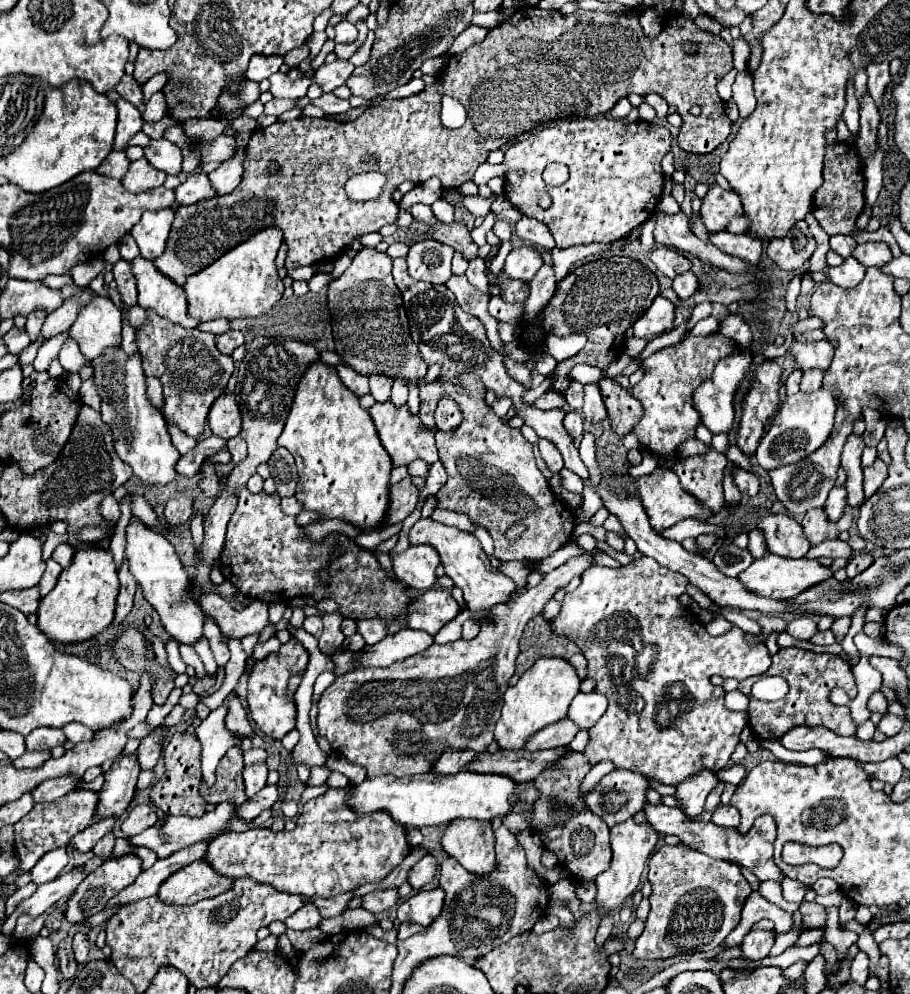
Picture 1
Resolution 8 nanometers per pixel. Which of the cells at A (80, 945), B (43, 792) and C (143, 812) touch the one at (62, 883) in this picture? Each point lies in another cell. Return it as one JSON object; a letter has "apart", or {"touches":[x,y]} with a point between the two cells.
{"A":"apart","B":"apart","C":"apart"}

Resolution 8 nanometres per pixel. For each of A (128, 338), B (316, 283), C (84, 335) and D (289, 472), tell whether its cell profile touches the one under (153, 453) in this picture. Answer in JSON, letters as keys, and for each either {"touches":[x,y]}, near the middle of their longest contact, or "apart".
{"A":{"touches":[127,353]},"B":"apart","C":{"touches":[104,349]},"D":"apart"}

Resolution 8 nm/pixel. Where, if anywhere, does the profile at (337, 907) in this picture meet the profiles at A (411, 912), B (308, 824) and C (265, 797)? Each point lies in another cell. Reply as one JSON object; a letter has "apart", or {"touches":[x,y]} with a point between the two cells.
{"A":"apart","B":{"touches":[328,897]},"C":"apart"}

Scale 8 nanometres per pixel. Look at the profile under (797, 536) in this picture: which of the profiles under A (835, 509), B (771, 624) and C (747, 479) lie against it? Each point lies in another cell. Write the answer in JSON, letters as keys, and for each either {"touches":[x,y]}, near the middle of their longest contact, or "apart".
{"A":"apart","B":"apart","C":"apart"}

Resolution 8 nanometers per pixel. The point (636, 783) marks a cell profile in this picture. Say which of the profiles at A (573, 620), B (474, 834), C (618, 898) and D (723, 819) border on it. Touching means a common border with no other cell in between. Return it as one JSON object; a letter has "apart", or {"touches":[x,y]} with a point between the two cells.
{"A":{"touches":[632,771]},"B":"apart","C":{"touches":[620,821]},"D":"apart"}

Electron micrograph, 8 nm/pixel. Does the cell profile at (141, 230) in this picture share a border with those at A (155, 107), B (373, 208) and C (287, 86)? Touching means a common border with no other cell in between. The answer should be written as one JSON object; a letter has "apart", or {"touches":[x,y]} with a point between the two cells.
{"A":"apart","B":{"touches":[168,235]},"C":"apart"}

